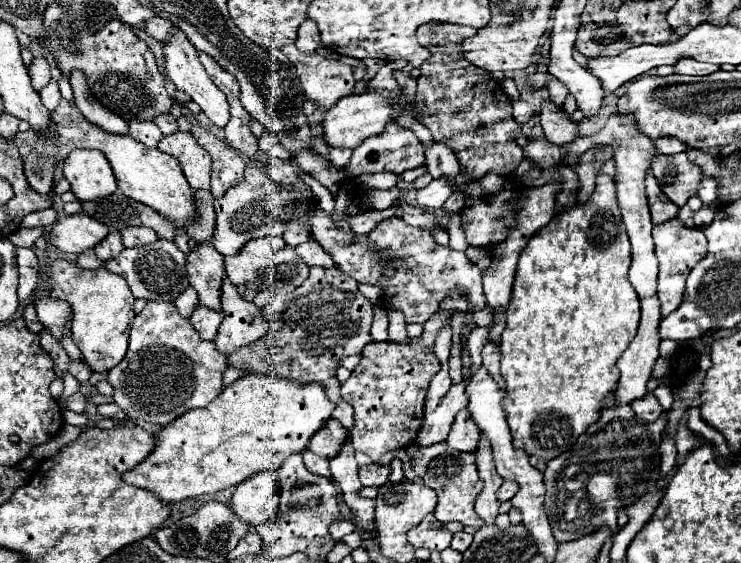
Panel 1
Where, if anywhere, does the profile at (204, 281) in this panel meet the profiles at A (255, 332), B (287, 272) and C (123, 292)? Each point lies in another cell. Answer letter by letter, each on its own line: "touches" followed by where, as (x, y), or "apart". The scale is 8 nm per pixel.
A: touches (221, 294)
B: touches (224, 266)
C: apart

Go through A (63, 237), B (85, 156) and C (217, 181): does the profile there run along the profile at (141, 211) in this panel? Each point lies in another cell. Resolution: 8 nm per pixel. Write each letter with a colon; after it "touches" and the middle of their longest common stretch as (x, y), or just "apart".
A: touches (96, 219)
B: touches (100, 197)
C: apart

